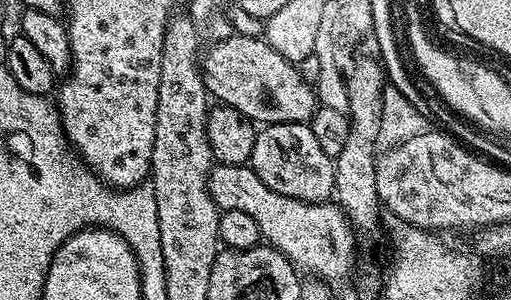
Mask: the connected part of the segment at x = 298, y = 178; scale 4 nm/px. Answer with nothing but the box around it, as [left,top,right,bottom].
[249,121,335,203]

